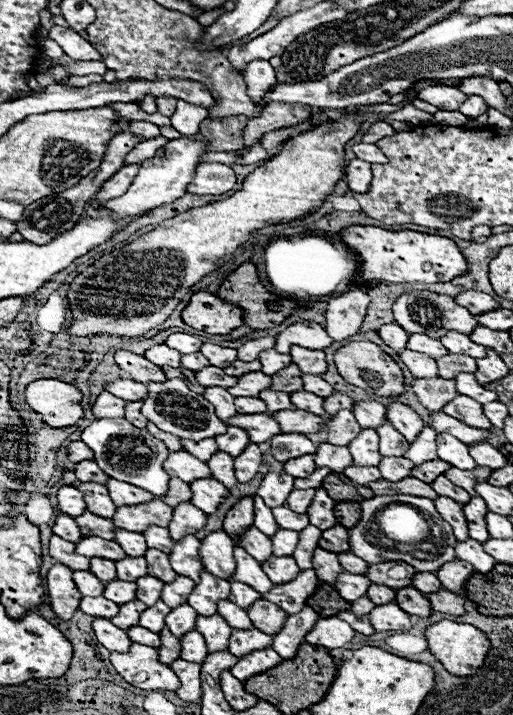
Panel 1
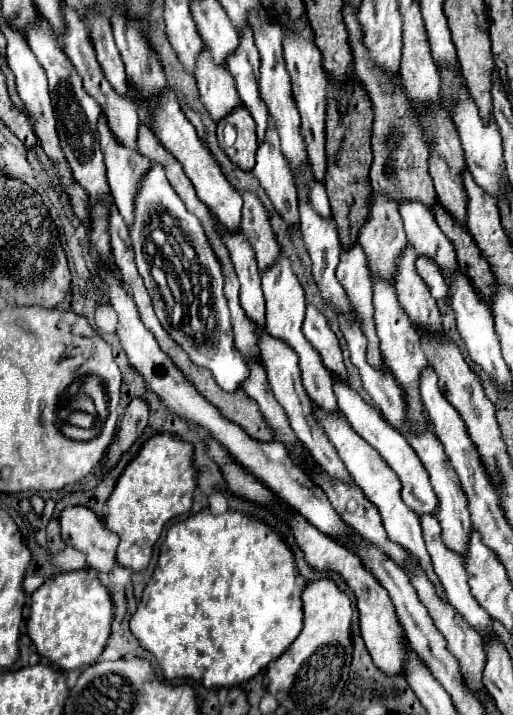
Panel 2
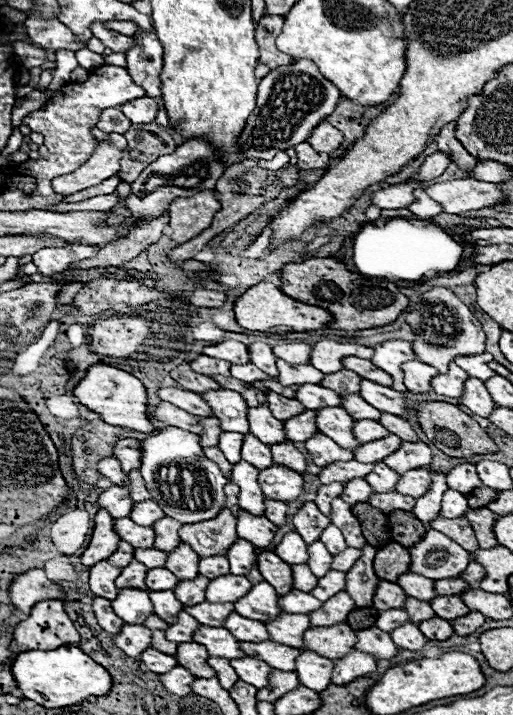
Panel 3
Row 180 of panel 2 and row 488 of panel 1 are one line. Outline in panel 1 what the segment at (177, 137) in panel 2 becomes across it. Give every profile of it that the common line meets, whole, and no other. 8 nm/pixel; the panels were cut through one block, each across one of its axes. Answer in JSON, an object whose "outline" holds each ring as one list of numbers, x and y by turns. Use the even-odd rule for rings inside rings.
{"outline":[[200,478,200,480,194,480,190,486,194,492,192,504,204,510,206,514,214,514,228,496,228,488,214,478]]}

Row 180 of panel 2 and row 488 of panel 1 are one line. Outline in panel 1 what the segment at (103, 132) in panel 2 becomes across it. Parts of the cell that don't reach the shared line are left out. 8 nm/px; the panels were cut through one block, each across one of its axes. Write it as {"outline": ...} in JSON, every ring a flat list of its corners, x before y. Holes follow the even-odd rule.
{"outline":[[110,478,106,486,108,486,110,496,116,506,138,506,138,504,154,500,154,496,150,492,140,490,138,486,132,486,132,484,116,480,116,478]]}

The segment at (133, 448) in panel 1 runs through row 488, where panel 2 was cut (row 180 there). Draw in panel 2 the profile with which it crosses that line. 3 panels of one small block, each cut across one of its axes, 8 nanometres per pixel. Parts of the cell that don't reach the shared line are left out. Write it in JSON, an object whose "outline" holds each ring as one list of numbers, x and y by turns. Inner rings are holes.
{"outline":[[152,166,150,172,144,176,142,188,136,198,134,214,136,214,136,224,130,228,130,238,136,252,136,264,142,276,144,276,144,264,148,264,148,254,144,244,154,230,160,230,166,236,164,256,166,256,166,262,170,262,170,266,192,264,192,284,188,286,190,278,186,276,186,288,182,290,182,308,180,308,182,314,170,316,170,312,166,310,166,304,162,304,162,306,156,306,158,320,168,330,168,334,184,348,184,352,190,356,190,360,196,366,208,368,214,374,214,380,222,390,226,392,238,390,248,378,248,364,234,346,232,318,230,318,228,304,224,300,224,276,222,276,220,262,214,256,208,244,208,238,200,222,196,220,196,216,192,216,184,208,180,196,176,196,174,188,170,188,164,176,164,168]]}

